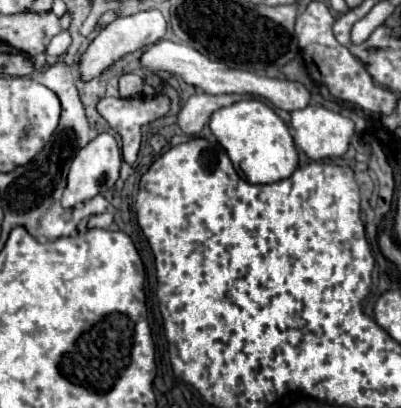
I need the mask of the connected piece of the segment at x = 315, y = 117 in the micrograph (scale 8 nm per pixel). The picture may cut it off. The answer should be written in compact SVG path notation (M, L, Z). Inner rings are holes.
M312 107L292 111L292 129L294 129L294 143L298 149L302 149L310 159L320 161L326 157L340 157L348 151L350 139L354 137L354 121L350 117L344 117L342 113L324 109L324 107Z

